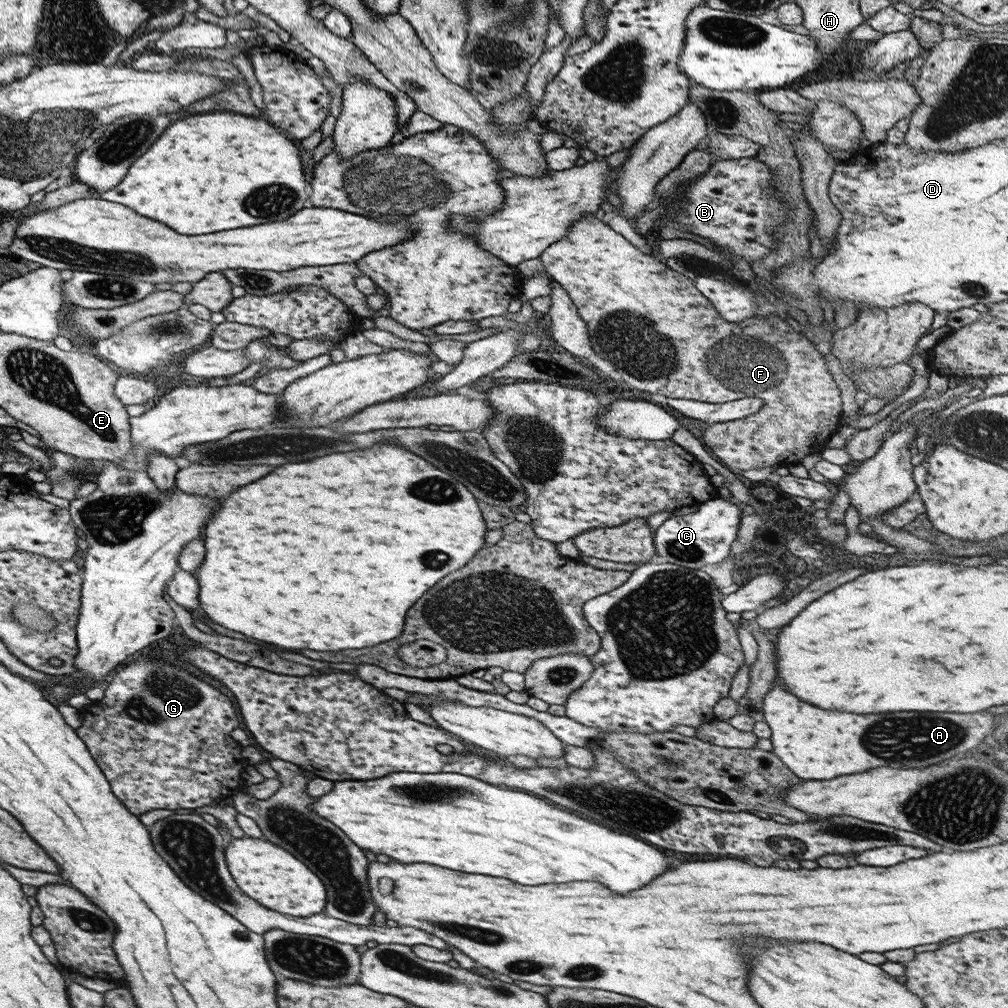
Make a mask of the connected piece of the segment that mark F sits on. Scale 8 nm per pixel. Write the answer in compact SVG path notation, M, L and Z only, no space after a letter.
M583 215L581 219L575 219L571 227L567 227L567 233L557 239L557 242L545 247L545 250L538 256L543 264L543 269L553 278L561 288L565 290L571 302L575 305L578 315L585 322L587 333L591 341L591 350L594 351L595 357L608 361L618 372L623 375L623 382L627 382L635 392L659 394L666 398L679 398L703 403L725 403L743 398L759 398L762 406L758 412L750 416L728 421L715 423L709 426L702 433L703 444L709 448L711 455L715 456L719 463L725 468L733 471L737 476L743 470L757 470L757 468L787 467L800 463L805 456L812 453L820 454L826 447L826 441L839 428L840 408L840 391L837 388L832 376L827 370L825 360L814 346L795 325L788 321L779 320L779 318L755 318L753 316L740 320L739 322L725 322L717 314L709 300L693 286L693 280L685 277L667 268L663 263L649 255L643 254L635 246L631 245L623 236L614 232L607 222L599 221L595 215Z

